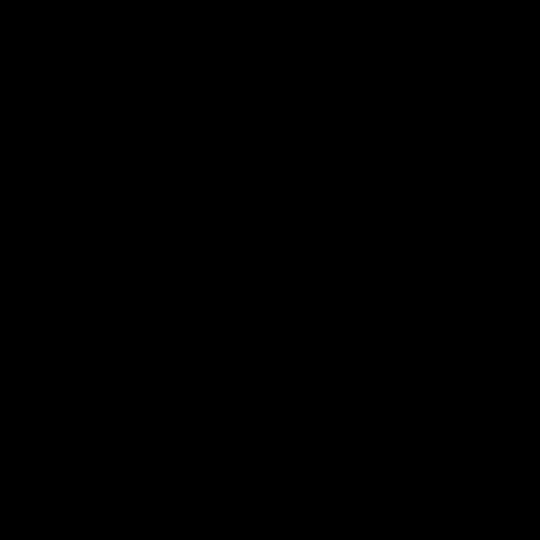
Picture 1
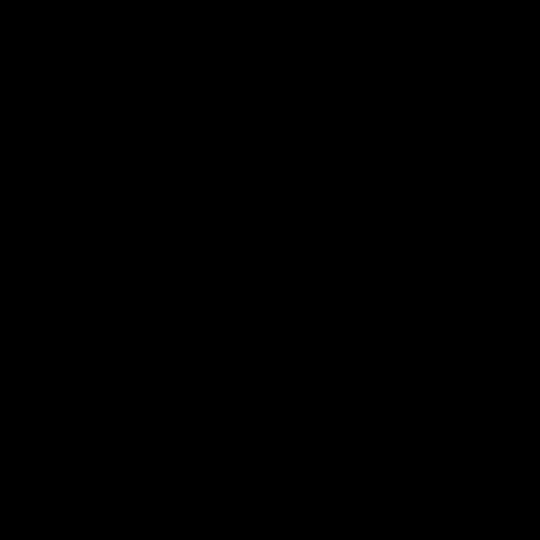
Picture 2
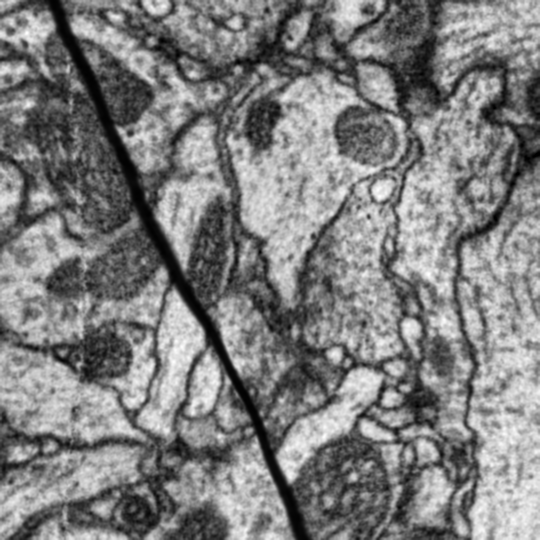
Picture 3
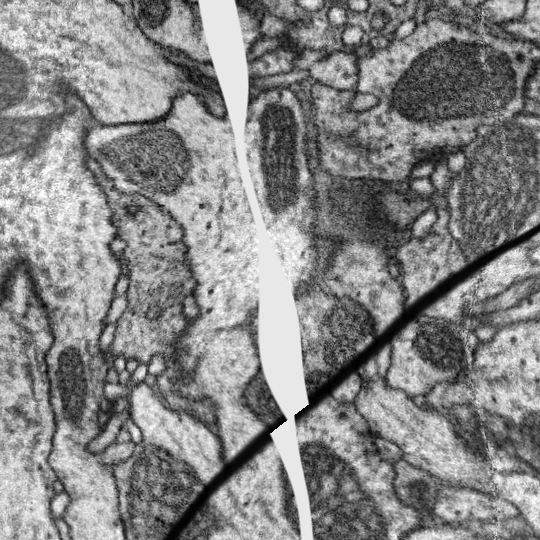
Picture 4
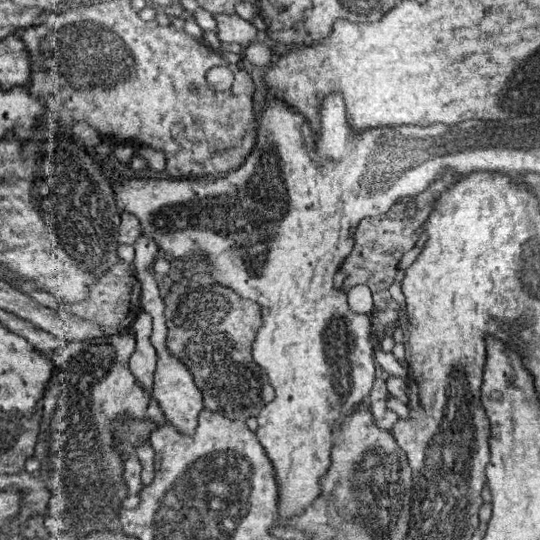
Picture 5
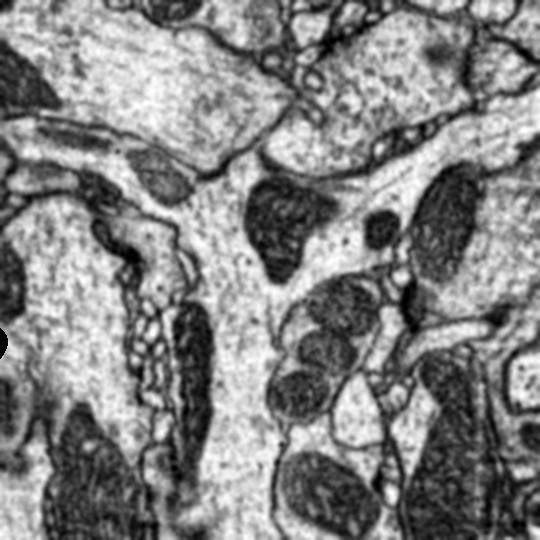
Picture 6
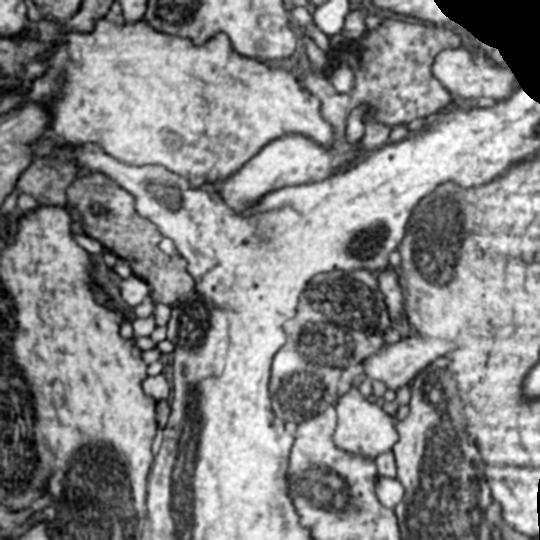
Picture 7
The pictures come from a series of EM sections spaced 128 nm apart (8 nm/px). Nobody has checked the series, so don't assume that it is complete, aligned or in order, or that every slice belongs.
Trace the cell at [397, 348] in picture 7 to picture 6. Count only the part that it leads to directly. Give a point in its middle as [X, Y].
[447, 337]

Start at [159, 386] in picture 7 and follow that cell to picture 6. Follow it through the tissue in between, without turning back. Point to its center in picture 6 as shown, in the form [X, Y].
[155, 400]

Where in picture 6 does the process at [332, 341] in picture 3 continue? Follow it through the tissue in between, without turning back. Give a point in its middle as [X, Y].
[150, 244]

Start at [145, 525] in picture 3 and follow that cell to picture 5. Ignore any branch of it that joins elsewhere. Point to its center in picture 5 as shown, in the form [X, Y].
[130, 469]

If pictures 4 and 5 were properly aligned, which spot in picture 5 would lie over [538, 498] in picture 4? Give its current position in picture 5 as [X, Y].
[16, 493]

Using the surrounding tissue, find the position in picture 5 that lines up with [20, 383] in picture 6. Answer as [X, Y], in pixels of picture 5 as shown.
[518, 383]

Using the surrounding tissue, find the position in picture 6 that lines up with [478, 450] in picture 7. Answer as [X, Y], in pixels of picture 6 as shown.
[488, 450]

